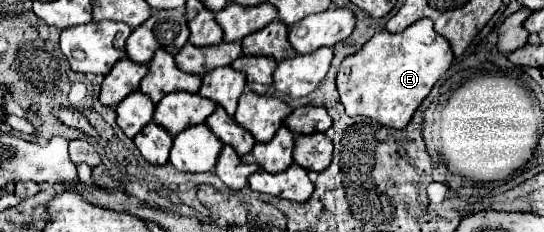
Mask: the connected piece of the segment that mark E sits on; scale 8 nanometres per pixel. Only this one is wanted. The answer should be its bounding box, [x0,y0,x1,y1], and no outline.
[336,19,454,129]

